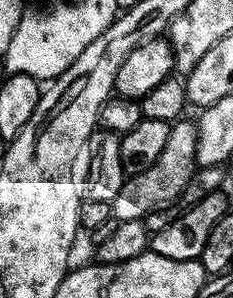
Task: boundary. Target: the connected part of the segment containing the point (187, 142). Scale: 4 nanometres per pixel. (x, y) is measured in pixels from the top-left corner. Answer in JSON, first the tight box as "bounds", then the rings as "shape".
{"bounds":[111,120,197,222],"shape":[[[178,120],[171,125],[171,136],[167,136],[167,144],[160,154],[159,160],[151,164],[143,172],[126,177],[123,188],[119,188],[119,196],[111,203],[113,218],[117,222],[127,220],[144,220],[156,210],[164,210],[166,206],[176,203],[178,196],[187,188],[187,184],[197,173],[197,124],[196,121]]]}

